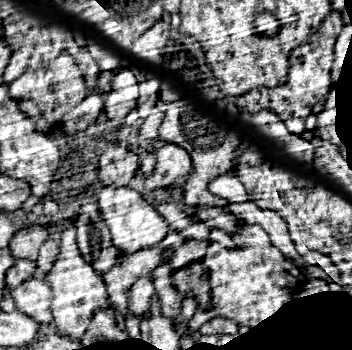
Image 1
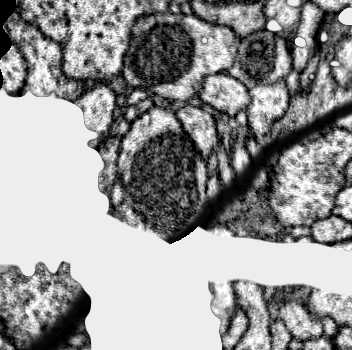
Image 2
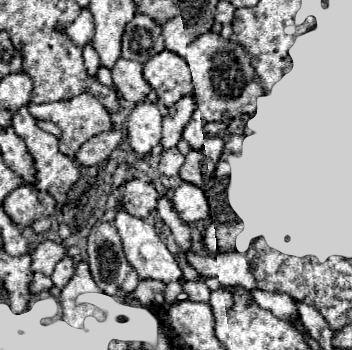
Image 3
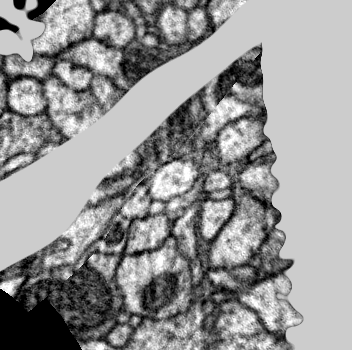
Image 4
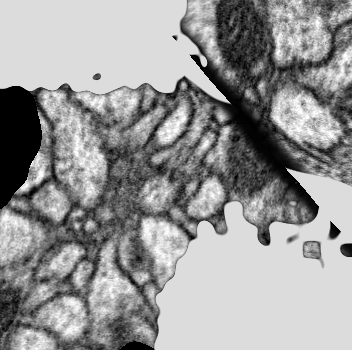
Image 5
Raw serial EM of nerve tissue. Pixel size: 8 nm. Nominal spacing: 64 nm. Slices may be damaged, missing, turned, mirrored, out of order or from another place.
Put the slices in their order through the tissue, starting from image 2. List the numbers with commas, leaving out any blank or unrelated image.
2, 5, 1, 3, 4

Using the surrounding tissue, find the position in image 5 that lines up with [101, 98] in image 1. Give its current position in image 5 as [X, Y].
[153, 121]

